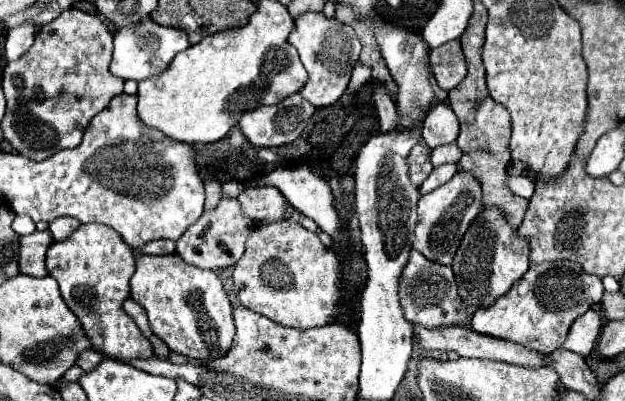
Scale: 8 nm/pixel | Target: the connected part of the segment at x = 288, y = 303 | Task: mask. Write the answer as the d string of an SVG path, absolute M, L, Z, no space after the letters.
M270 223L252 231L246 241L246 251L234 267L234 285L238 299L244 307L288 327L310 329L322 327L338 321L344 315L350 315L350 309L344 303L342 293L342 265L330 249L326 249L320 237L296 223Z

